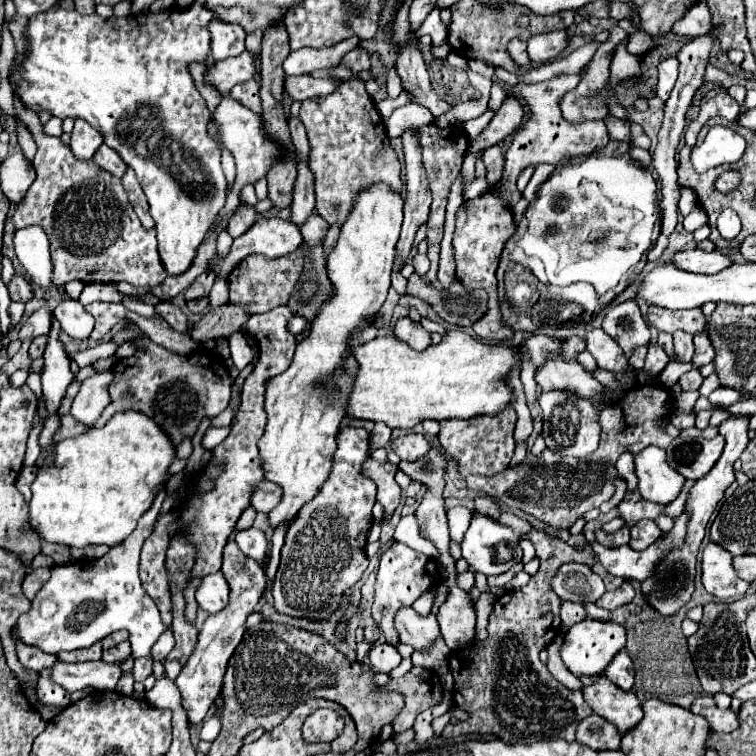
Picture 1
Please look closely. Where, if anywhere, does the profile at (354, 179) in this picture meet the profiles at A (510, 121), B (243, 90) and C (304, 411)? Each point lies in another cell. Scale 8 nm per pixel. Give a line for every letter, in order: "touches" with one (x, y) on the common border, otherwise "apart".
A: apart
B: apart
C: touches (367, 190)

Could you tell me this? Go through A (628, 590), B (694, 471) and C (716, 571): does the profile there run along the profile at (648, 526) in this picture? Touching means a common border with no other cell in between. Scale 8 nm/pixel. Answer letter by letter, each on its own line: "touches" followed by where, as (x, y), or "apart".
A: apart
B: apart
C: apart

